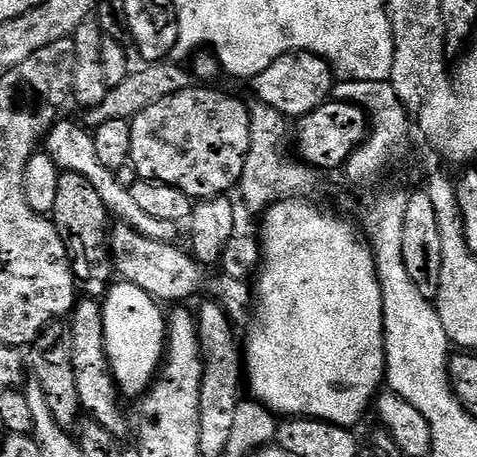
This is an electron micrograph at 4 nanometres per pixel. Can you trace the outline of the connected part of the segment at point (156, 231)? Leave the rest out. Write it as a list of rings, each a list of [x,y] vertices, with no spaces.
[[[58,118],[49,134],[45,136],[43,140],[44,154],[50,155],[61,171],[71,171],[87,177],[87,181],[91,181],[93,188],[99,192],[103,205],[109,210],[110,216],[114,220],[125,223],[128,227],[134,227],[136,231],[143,233],[143,237],[151,237],[155,241],[164,243],[177,243],[179,239],[177,237],[178,224],[171,221],[159,221],[155,217],[150,217],[145,210],[139,209],[139,204],[136,203],[135,197],[131,197],[129,188],[119,185],[117,172],[107,169],[107,165],[102,164],[95,150],[92,130],[80,122],[72,123],[71,120],[65,118]]]

